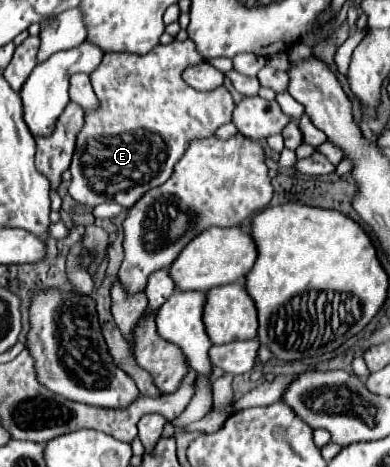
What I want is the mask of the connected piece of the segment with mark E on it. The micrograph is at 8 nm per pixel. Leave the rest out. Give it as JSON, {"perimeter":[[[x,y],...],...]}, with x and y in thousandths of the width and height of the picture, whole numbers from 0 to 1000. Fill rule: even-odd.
{"perimeter":[[[446,86],[433,94],[405,94],[379,116],[267,116],[256,141],[231,158],[241,197],[251,206],[246,240],[221,240],[221,257],[195,296],[195,321],[179,351],[185,390],[174,415],[215,441],[251,441],[262,433],[303,433],[318,445],[344,441],[379,407],[421,394],[446,351],[472,334],[482,308],[503,296],[549,291],[554,274],[595,261],[600,214],[590,197],[564,184],[538,197],[508,197],[467,171],[472,148],[513,135],[521,122],[505,111],[497,90]]]}

